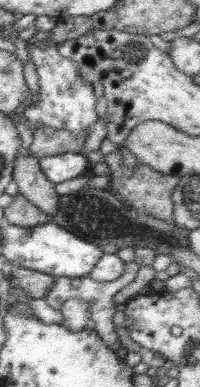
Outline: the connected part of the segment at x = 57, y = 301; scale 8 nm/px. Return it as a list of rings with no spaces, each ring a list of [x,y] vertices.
[[[131,259],[125,262],[125,274],[117,280],[111,280],[107,282],[98,281],[92,279],[91,277],[69,277],[69,276],[58,276],[55,277],[51,289],[46,293],[44,297],[45,302],[55,310],[60,310],[63,307],[63,304],[67,300],[81,300],[89,302],[92,310],[92,326],[96,330],[97,336],[107,344],[107,348],[111,348],[113,352],[117,352],[121,348],[121,341],[119,340],[119,335],[115,333],[115,325],[113,324],[113,315],[117,311],[117,308],[113,305],[113,297],[119,292],[122,288],[125,288],[127,284],[131,284],[135,277],[137,276],[137,271],[139,270],[140,265],[139,261]]]

